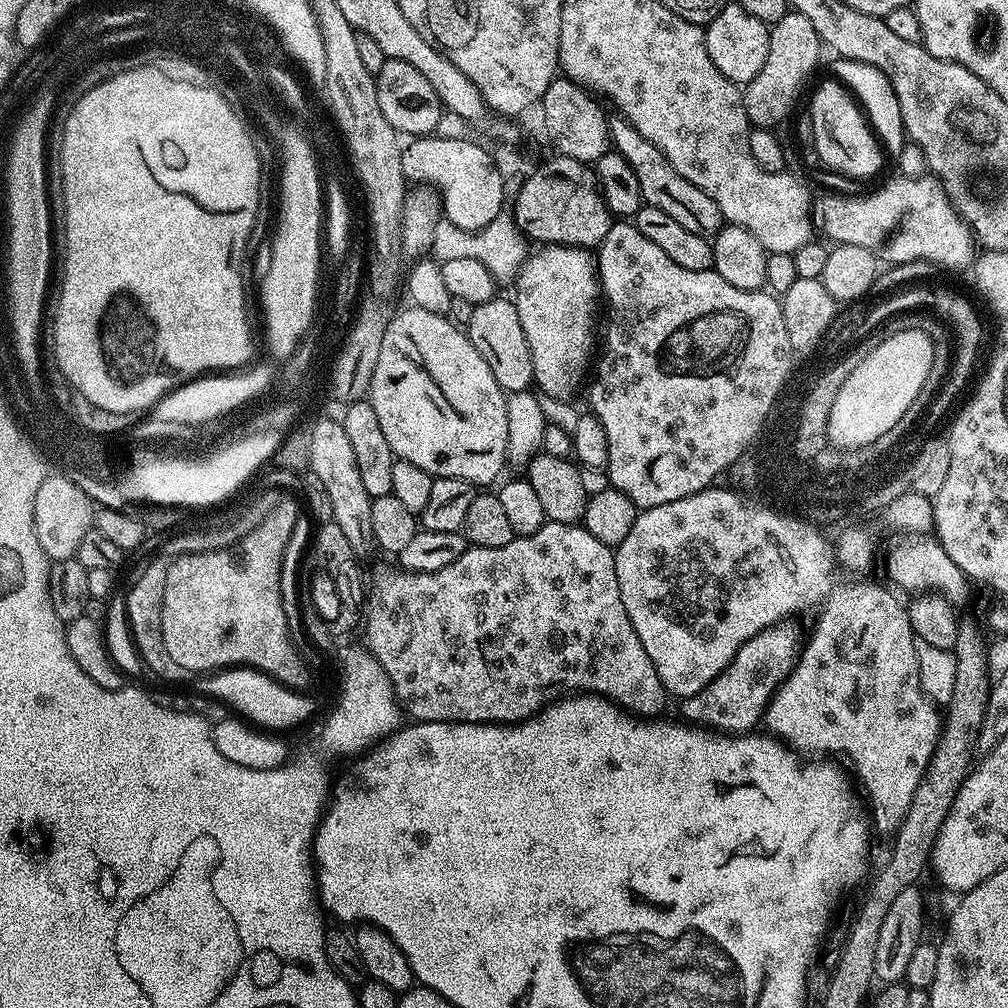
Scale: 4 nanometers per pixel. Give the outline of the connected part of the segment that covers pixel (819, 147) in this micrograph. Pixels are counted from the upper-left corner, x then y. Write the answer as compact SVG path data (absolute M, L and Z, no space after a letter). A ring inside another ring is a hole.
M836 78L824 80L812 96L814 151L828 168L844 176L872 176L886 160L880 140L856 97Z

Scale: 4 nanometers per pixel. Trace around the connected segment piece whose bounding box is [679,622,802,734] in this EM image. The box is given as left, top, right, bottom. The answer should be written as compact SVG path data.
M788 622L772 624L766 630L754 634L734 654L734 658L707 684L697 696L681 699L680 712L685 721L695 722L713 730L729 734L748 734L753 731L756 723L761 723L762 717L768 711L768 703L775 696L780 685L787 680L788 675L796 669L802 653L802 640L792 633Z

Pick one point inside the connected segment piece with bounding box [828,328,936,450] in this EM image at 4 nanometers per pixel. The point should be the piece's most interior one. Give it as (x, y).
(879, 390)

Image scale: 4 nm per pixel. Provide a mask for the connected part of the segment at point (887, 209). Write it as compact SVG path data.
M931 175L902 176L869 196L824 196L814 204L814 220L829 241L866 246L889 265L928 260L941 268L964 268L975 261L978 244L967 220L952 207L940 180Z

